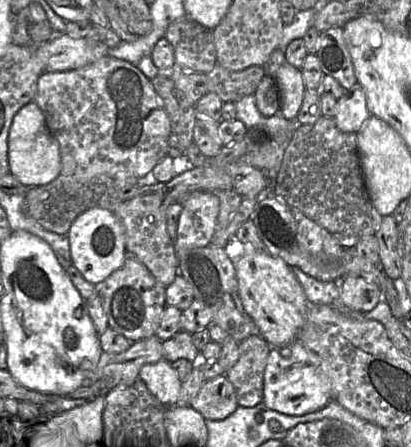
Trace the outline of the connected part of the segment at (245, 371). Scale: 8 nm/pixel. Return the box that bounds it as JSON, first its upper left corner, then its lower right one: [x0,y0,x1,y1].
[226,335,271,407]

